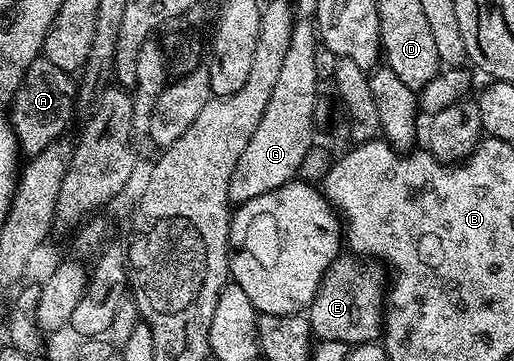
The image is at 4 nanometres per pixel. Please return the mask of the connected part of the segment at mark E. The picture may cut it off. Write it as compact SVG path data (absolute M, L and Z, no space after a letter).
M338 257L326 269L319 289L307 308L310 332L318 340L356 345L374 342L382 334L383 308L387 298L386 268L377 261L358 263L361 264L354 271L349 271L348 261Z

